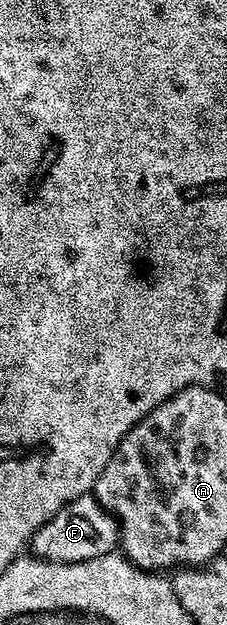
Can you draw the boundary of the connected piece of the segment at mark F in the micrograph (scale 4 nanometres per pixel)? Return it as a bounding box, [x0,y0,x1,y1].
[27,493,121,563]

